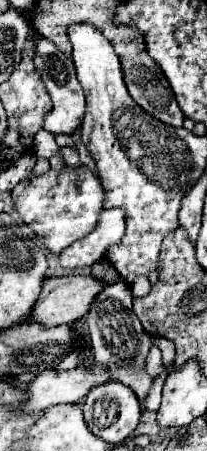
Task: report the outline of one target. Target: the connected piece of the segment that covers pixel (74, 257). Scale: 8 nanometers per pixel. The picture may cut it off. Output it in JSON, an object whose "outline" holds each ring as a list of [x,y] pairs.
{"outline":[[[119,208],[103,210],[97,226],[91,234],[77,240],[59,254],[59,264],[63,268],[85,268],[93,266],[103,258],[107,248],[119,242],[125,234],[125,214]]]}

